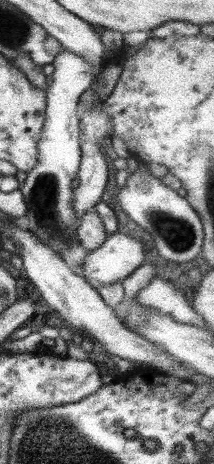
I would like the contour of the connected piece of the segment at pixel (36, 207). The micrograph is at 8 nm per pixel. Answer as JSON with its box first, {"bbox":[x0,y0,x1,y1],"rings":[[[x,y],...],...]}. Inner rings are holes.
{"bbox":[19,46,96,256],"rings":[[[63,46],[52,64],[55,71],[52,74],[51,85],[45,90],[45,119],[41,138],[37,143],[38,164],[27,173],[25,182],[19,189],[28,208],[23,225],[61,256],[67,250],[80,247],[75,233],[79,221],[76,220],[75,210],[72,207],[73,189],[78,178],[82,155],[79,142],[82,130],[79,123],[78,102],[83,92],[92,86],[96,68]]]}

